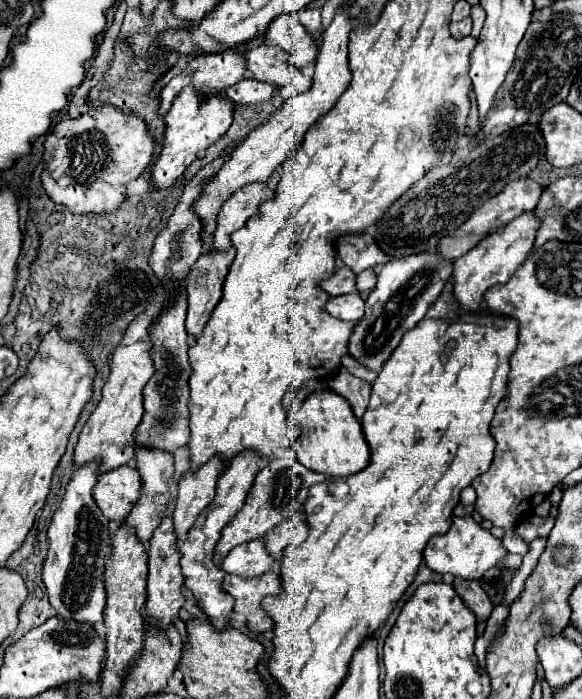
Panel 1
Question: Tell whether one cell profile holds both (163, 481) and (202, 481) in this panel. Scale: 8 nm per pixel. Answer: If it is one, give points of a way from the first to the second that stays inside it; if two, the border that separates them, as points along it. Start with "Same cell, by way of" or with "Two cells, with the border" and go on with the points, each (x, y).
Two cells, with the border (172, 516), (176, 506), (176, 499), (178, 496), (178, 483)

